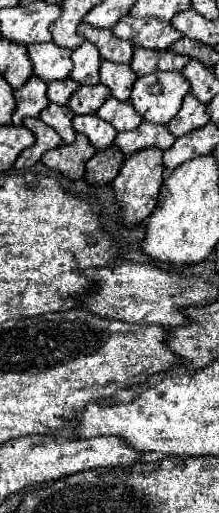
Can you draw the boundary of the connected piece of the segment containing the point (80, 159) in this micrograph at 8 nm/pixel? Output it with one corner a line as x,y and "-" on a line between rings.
84,133
76,135
76,141
70,145
60,145
48,153
44,153
42,163
50,169
64,173
70,179
78,179
86,171
86,161
96,153

